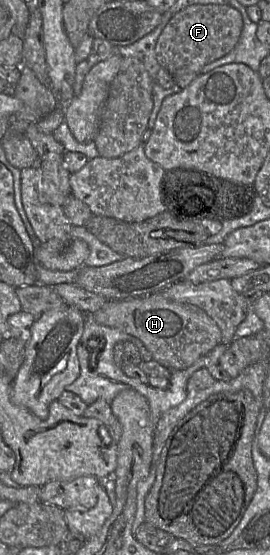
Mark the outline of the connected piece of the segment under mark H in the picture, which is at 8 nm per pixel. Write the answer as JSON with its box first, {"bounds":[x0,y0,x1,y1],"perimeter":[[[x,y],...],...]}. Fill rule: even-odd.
{"bounds":[86,293,221,371],"perimeter":[[[157,293],[145,297],[108,300],[100,309],[86,315],[90,315],[100,325],[119,329],[138,338],[150,352],[152,360],[171,371],[187,369],[221,342],[220,328],[205,311],[194,305],[174,302]]]}

